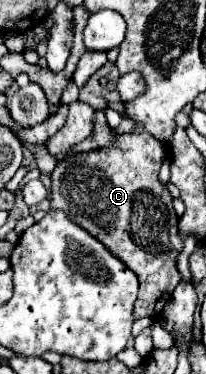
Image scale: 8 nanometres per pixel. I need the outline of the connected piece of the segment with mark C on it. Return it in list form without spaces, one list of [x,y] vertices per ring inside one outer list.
[[[122,134],[114,146],[74,154],[62,162],[56,164],[56,170],[52,174],[52,192],[50,192],[50,208],[62,208],[68,212],[72,222],[88,230],[92,236],[96,236],[106,248],[118,256],[128,268],[132,268],[138,274],[140,280],[140,294],[134,306],[134,316],[152,316],[158,318],[162,314],[165,304],[170,299],[176,284],[182,280],[182,274],[178,272],[176,260],[182,252],[182,240],[178,238],[178,216],[172,208],[172,196],[168,188],[158,180],[160,166],[164,162],[164,144],[158,144],[158,140],[150,134]]]

